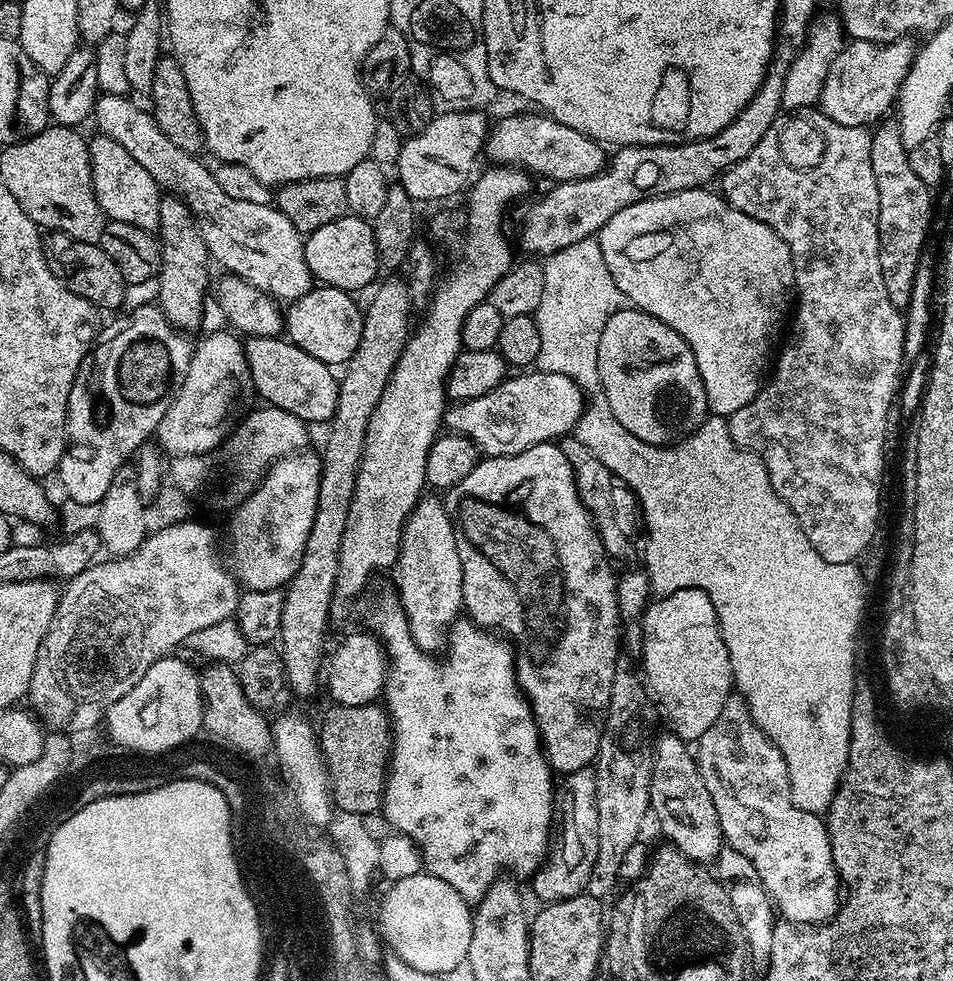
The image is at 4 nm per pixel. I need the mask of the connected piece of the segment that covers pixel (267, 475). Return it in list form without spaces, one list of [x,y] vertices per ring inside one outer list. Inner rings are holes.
[[[300,450],[291,456],[284,456],[275,463],[269,464],[268,471],[264,473],[259,484],[253,488],[249,496],[245,496],[243,500],[235,505],[236,513],[232,516],[232,521],[228,524],[228,552],[232,555],[232,564],[230,563],[230,571],[237,581],[245,589],[256,590],[274,590],[275,588],[283,589],[298,574],[298,566],[302,566],[302,554],[306,542],[310,538],[310,526],[314,526],[314,514],[316,513],[316,499],[318,498],[318,490],[320,489],[320,464],[321,457],[312,453],[312,450]]]

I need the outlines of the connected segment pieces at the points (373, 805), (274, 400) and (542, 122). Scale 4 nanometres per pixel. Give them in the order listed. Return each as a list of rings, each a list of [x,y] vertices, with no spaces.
[[[379,703],[366,706],[342,706],[332,704],[329,712],[318,723],[318,743],[320,754],[324,758],[324,767],[328,770],[328,783],[332,803],[341,812],[371,817],[372,812],[379,813],[384,798],[386,779],[386,750],[392,747],[388,714]]]
[[[249,336],[243,346],[251,387],[264,399],[261,401],[294,414],[309,426],[327,425],[331,421],[338,406],[340,381],[329,365],[314,358],[314,354],[306,354],[306,350],[287,338]]]
[[[547,114],[536,115],[540,116],[504,116],[497,124],[495,121],[491,125],[486,141],[486,156],[492,159],[493,165],[511,166],[521,169],[533,177],[545,176],[546,179],[552,180],[548,182],[559,182],[561,184],[571,180],[590,178],[604,171],[606,163],[605,145],[599,144],[597,140],[591,140],[586,134],[582,134],[570,126],[562,126],[562,122],[552,119]]]

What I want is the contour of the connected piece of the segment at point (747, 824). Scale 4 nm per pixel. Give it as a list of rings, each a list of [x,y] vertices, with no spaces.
[[[729,699],[722,714],[718,714],[718,722],[700,736],[694,755],[702,782],[706,782],[710,798],[714,798],[714,810],[718,810],[718,822],[726,844],[753,863],[775,911],[781,917],[784,915],[792,926],[828,923],[842,907],[842,885],[828,847],[828,827],[817,813],[802,810],[793,802],[788,767],[782,754],[767,734],[753,723],[747,707],[739,699]]]

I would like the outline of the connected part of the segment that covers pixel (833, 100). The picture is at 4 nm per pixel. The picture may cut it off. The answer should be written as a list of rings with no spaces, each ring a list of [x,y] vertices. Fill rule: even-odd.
[[[901,38],[888,44],[875,44],[869,40],[852,40],[845,43],[844,49],[830,66],[830,74],[826,74],[818,105],[819,111],[824,111],[823,115],[827,119],[842,126],[863,128],[883,121],[887,117],[884,115],[891,108],[893,111],[900,95],[900,87],[916,58],[918,48],[915,43],[912,45],[912,42],[911,39]]]

